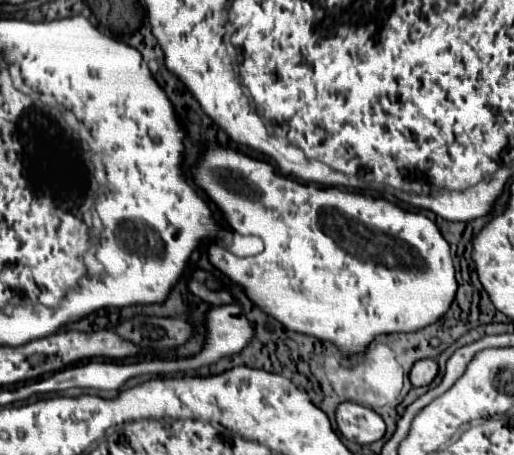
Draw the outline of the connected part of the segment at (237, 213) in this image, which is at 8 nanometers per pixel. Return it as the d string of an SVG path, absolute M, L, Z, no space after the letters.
M208 144L206 154L194 166L194 178L218 208L222 212L226 210L224 220L234 232L242 236L258 236L264 242L260 254L246 258L232 254L220 244L212 244L208 248L210 262L230 280L244 286L254 304L290 330L330 340L344 352L362 350L362 346L372 342L378 334L416 332L434 324L448 312L454 300L458 284L450 246L436 224L422 214L406 212L382 198L352 194L346 190L342 190L342 206L330 212L326 210L326 206L330 206L330 194L326 194L326 188L294 182L288 176L280 176L268 162L252 160L216 144Z

